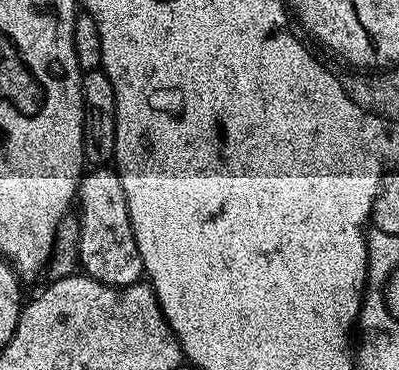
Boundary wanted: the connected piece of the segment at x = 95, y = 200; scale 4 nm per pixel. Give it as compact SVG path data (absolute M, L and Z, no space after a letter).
M97 166L86 171L82 175L76 199L79 204L81 200L80 271L113 288L126 288L129 284L138 283L145 267L139 258L139 246L135 242L127 210L127 194L123 194L123 182L117 171L109 166Z

